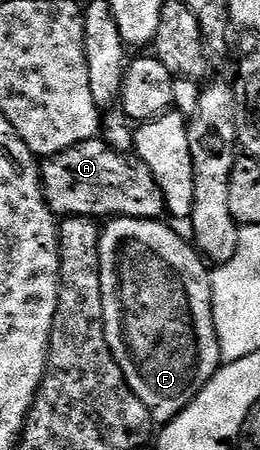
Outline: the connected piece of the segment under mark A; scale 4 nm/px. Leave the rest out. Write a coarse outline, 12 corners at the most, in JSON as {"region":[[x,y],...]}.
{"region":[[102,138],[42,157],[59,218],[159,220],[149,166]]}

